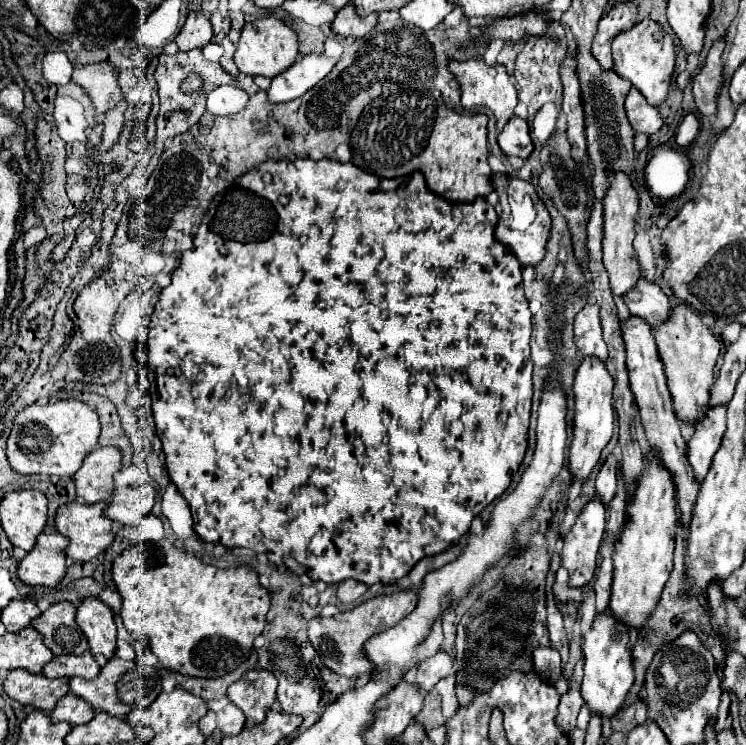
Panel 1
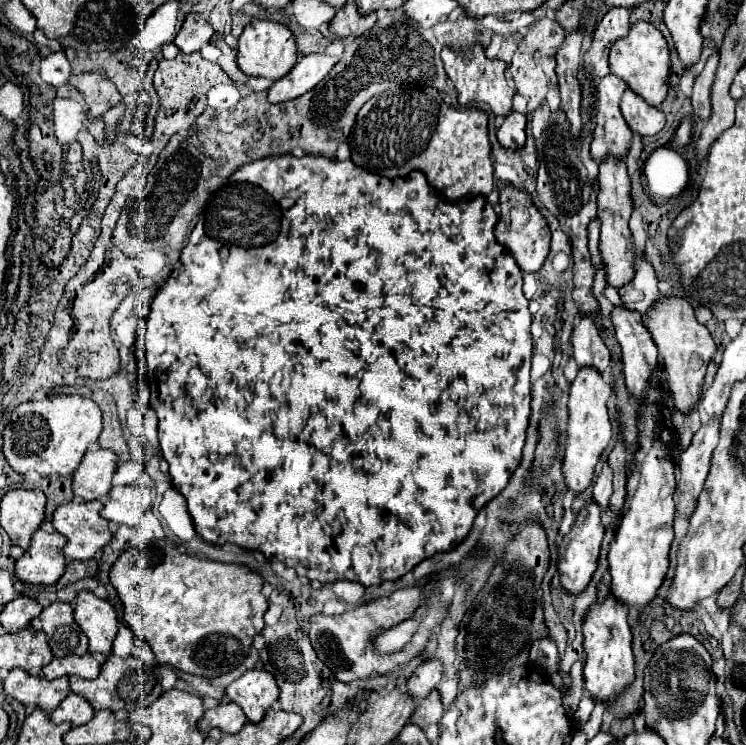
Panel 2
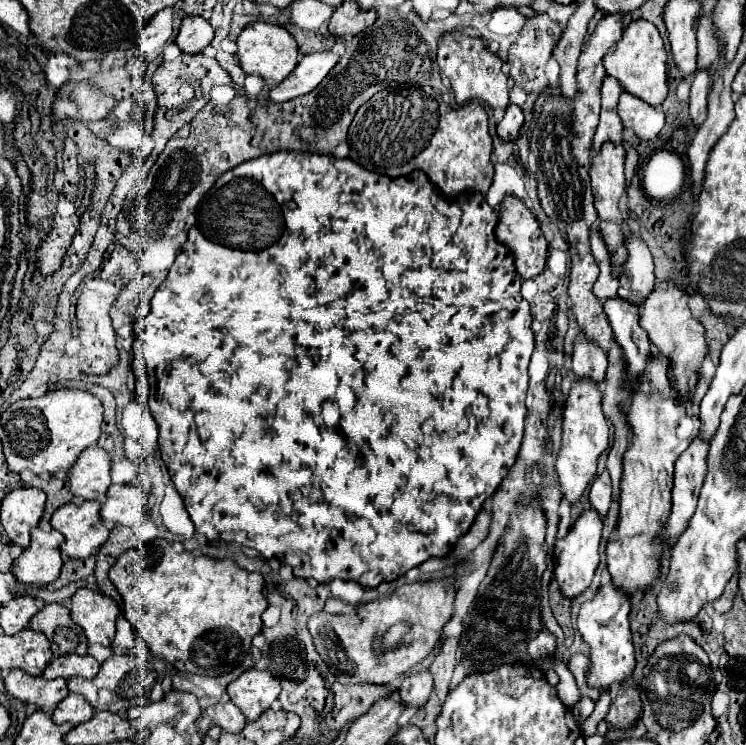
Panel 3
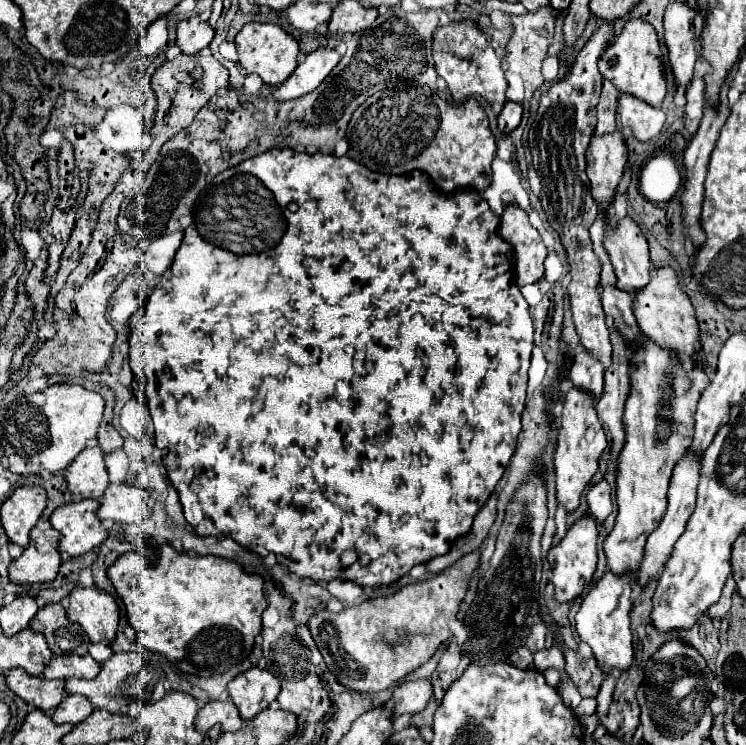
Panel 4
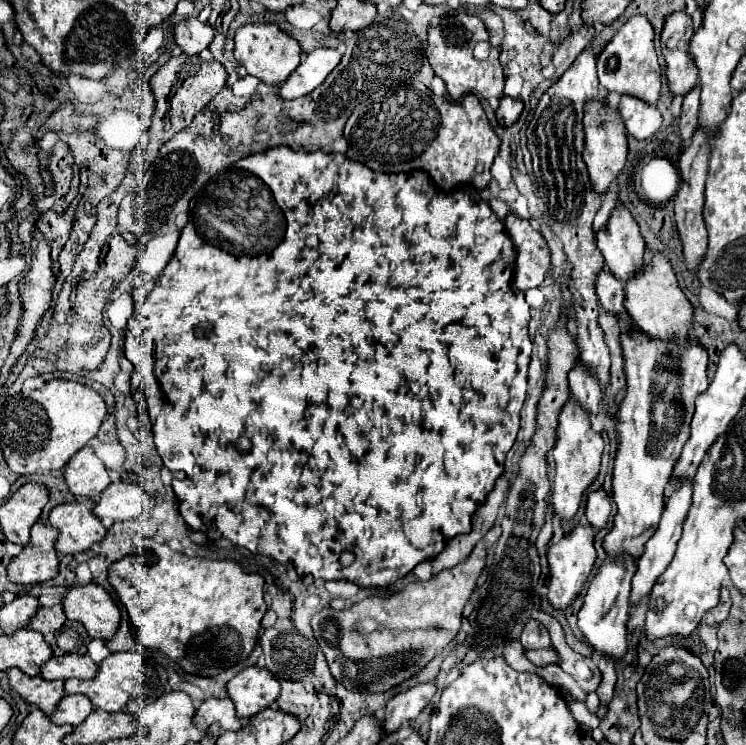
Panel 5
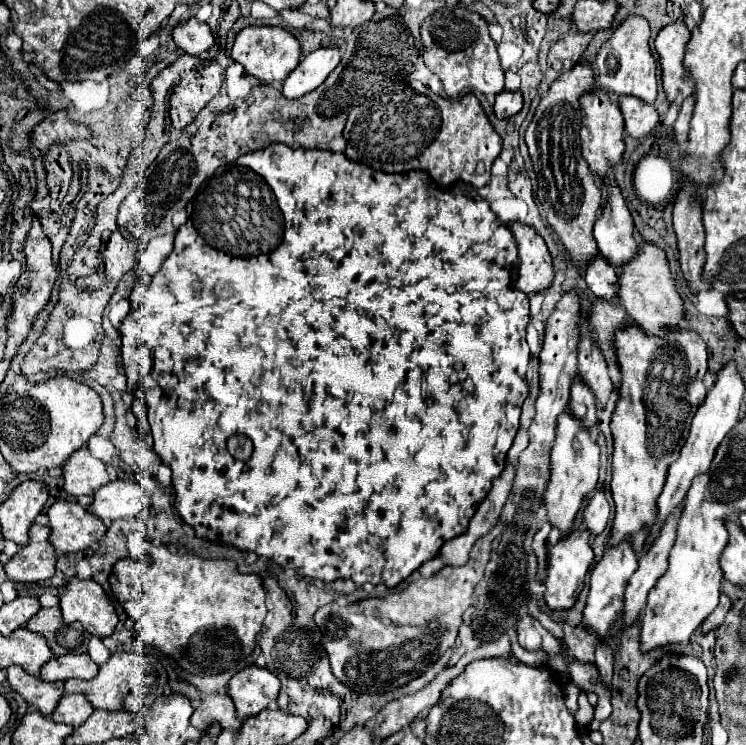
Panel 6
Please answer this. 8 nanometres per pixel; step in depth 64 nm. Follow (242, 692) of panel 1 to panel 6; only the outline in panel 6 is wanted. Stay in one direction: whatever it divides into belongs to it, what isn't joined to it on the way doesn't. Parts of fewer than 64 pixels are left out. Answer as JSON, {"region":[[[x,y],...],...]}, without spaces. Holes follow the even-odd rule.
{"region":[[[248,666],[232,676],[228,684],[228,694],[234,700],[236,714],[240,720],[246,720],[252,714],[262,712],[268,708],[280,692],[280,680],[266,670],[258,666]]]}

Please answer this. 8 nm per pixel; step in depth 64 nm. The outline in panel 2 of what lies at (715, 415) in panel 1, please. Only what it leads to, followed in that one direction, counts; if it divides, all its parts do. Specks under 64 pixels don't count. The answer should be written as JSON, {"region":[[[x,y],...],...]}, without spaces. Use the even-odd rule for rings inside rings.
{"region":[[[720,418],[710,420],[696,432],[692,444],[678,458],[678,482],[676,482],[676,516],[688,520],[696,508],[696,500],[704,488],[704,480],[710,470],[710,456],[716,448],[720,430]]]}

